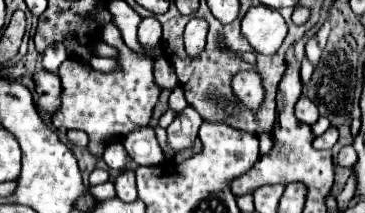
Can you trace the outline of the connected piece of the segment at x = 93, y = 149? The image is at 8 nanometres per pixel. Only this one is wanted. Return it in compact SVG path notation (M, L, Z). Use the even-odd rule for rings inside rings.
M113 24L103 26L103 42L119 52L115 58L117 68L111 72L99 72L89 64L67 58L59 68L63 88L61 106L53 112L55 128L77 128L87 132L87 150L95 158L103 158L103 152L111 140L123 140L129 132L149 126L153 108L161 94L161 88L153 76L153 60L129 50Z

